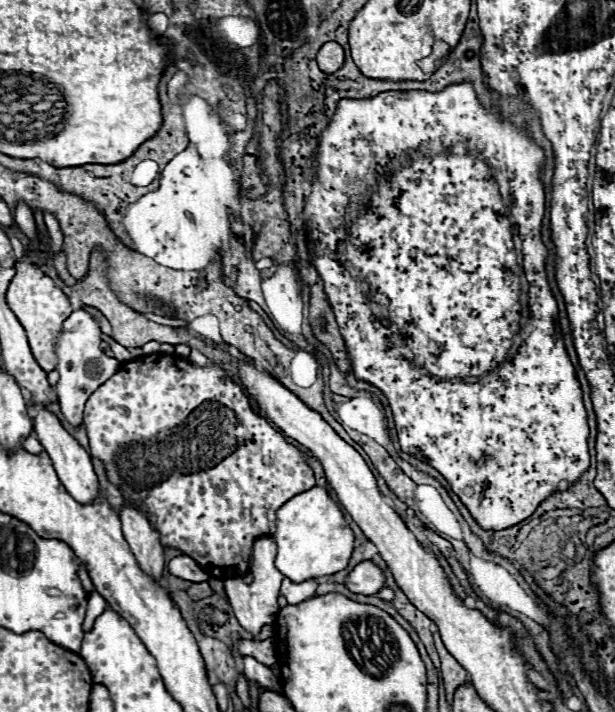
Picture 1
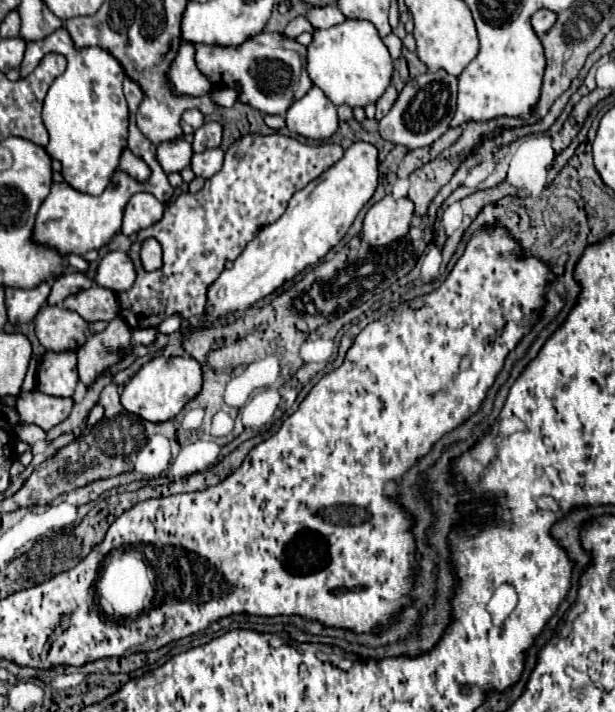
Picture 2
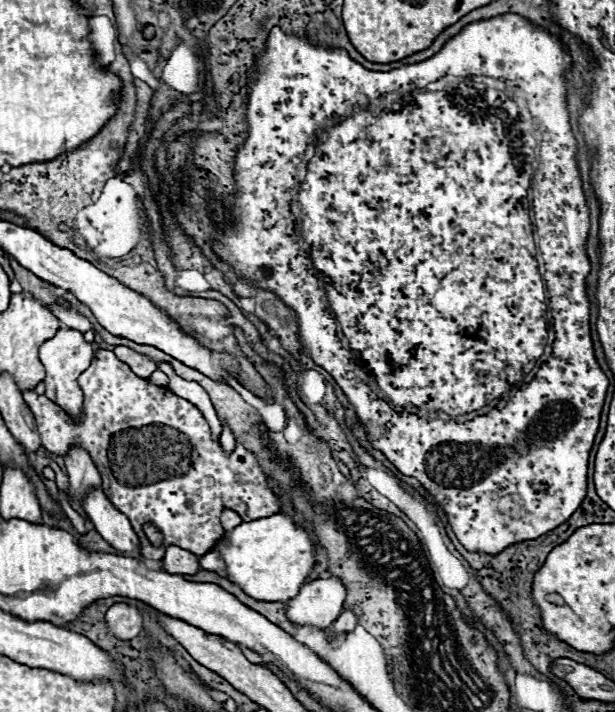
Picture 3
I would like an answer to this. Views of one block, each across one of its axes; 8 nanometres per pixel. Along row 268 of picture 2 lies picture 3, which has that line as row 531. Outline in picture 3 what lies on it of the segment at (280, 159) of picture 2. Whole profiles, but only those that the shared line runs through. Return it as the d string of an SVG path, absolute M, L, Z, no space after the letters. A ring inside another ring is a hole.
M98 350L92 364L80 374L77 381L84 395L83 414L78 424L58 404L48 400L46 396L38 396L34 390L24 392L24 400L34 412L42 446L48 452L66 456L68 446L80 446L90 454L104 480L104 494L114 504L114 508L126 514L132 522L132 528L140 538L144 558L162 560L166 546L172 544L196 556L206 554L222 538L224 530L220 524L220 514L224 508L232 508L234 512L238 512L244 522L252 522L278 512L278 498L268 488L266 476L264 472L260 472L252 452L238 444L236 450L228 456L222 446L212 440L208 422L192 402L172 394L170 390L150 386L146 380L138 378L128 368L128 364L120 362L110 350ZM144 524L152 524L162 532L160 546L150 544L144 534Z

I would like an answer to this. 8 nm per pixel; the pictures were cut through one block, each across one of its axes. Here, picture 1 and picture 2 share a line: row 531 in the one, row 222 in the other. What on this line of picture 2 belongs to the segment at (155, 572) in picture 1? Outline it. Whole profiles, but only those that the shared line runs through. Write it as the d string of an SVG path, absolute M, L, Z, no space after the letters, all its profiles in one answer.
M138 192L130 198L126 210L124 210L124 222L122 222L122 234L132 236L142 228L152 226L154 222L160 220L164 214L164 204L148 194L148 192Z

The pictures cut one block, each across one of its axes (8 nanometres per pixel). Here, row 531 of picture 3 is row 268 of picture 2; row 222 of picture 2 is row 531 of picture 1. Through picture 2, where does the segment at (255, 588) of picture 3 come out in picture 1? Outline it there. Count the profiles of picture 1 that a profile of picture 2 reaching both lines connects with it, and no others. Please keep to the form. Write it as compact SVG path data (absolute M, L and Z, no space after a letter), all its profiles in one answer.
M318 486L290 498L288 502L284 502L278 508L278 512L276 512L276 528L274 528L270 538L276 542L276 568L296 584L300 584L304 580L310 580L310 578L332 576L332 574L344 570L348 566L348 560L350 560L352 548L354 548L354 534L352 534L350 526L346 524L342 512L330 500L328 492L324 488L318 488Z

